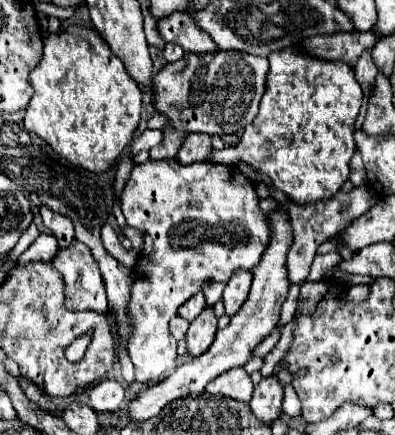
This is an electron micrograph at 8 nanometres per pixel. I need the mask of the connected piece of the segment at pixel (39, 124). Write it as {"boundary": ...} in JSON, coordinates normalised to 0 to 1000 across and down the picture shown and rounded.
{"boundary":[[[175,60],[165,74],[124,83],[109,106],[109,133],[99,152],[78,166],[78,198],[89,202],[89,216],[58,271],[63,299],[114,322],[170,372],[205,382],[225,395],[271,395],[276,382],[322,340],[337,317],[337,303],[352,290],[357,207],[347,189],[332,184],[332,175],[322,170],[311,143],[276,115],[271,97],[241,69],[210,60]]]}

